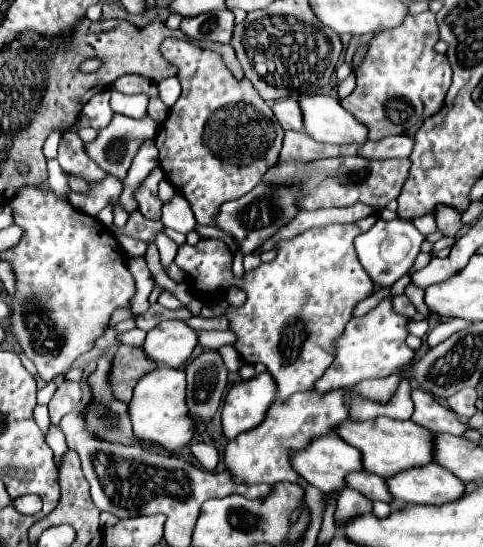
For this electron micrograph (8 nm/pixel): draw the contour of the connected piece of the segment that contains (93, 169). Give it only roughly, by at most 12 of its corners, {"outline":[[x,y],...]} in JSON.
{"outline":[[75,132],[63,134],[57,160],[89,184],[105,172],[85,154]]}

